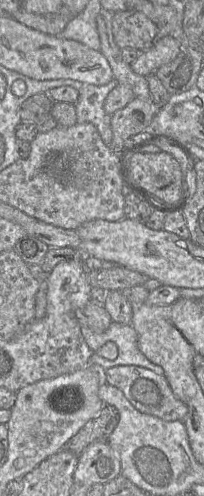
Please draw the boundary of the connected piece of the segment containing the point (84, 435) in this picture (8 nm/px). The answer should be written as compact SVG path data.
M104 404L100 413L87 422L66 444L65 448L79 456L86 447L96 441L108 441L119 421L117 409Z

